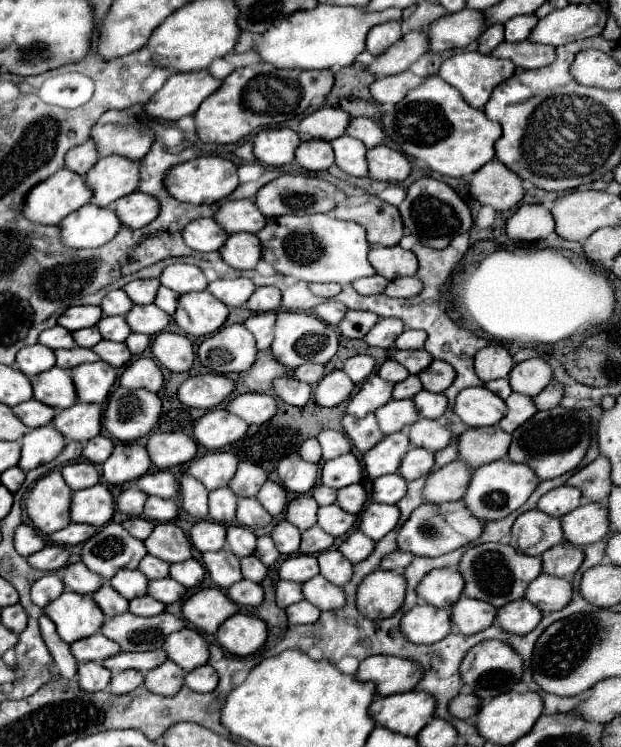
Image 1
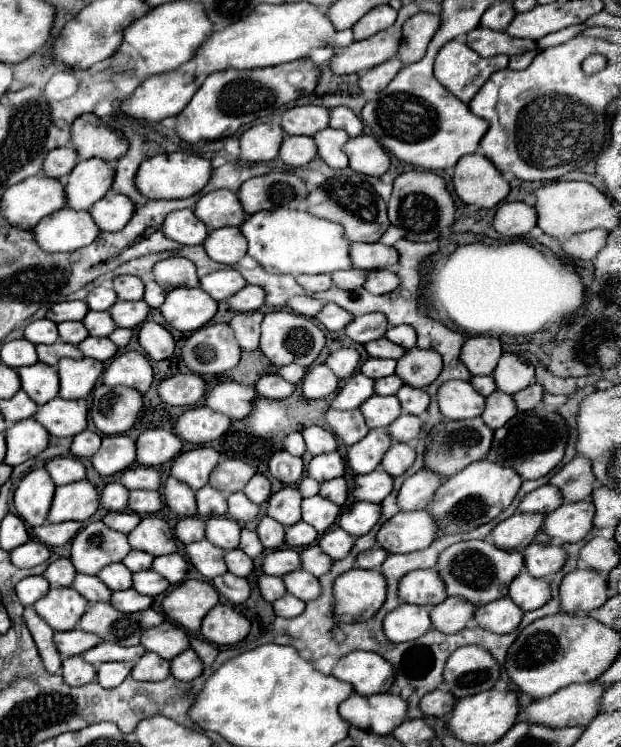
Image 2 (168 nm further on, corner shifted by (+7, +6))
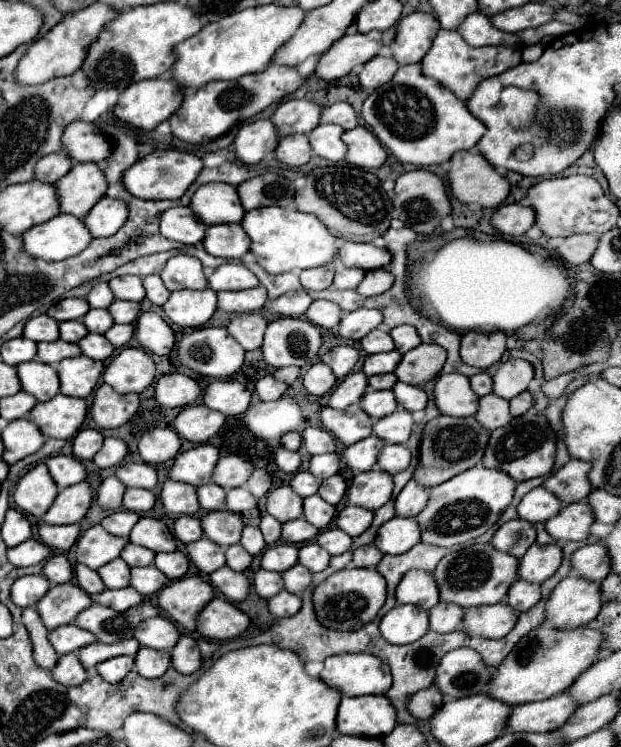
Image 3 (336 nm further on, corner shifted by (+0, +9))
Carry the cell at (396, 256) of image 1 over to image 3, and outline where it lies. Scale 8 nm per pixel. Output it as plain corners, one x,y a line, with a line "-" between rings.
345,242
339,248
339,260
343,266
355,266
363,270
377,270
387,268
391,262
391,254
385,248
379,248
375,244
357,244
357,242

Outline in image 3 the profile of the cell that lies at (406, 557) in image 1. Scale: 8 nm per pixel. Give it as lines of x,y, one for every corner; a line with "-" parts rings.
373,544
353,550
353,564
355,566
377,566
383,558
383,552
379,552

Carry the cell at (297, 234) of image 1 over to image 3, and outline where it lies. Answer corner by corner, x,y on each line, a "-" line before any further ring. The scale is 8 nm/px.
267,206
247,212
241,226
251,238
251,252
255,254
259,266
269,270
271,274
319,268
335,262
339,256
339,240
323,226
323,222
315,214

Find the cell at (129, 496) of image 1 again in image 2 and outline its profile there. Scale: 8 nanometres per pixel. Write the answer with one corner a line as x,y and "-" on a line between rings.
108,483
100,493
100,505
106,511
124,511
128,507
130,491
120,483

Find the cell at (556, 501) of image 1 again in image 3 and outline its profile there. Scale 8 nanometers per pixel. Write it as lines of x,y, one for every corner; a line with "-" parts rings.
539,486
521,500
521,504
517,506
517,512
519,512
519,518
535,524
535,522
545,522
547,518
553,518
555,514
559,514
559,510
563,510
563,506
565,504
559,502
555,494

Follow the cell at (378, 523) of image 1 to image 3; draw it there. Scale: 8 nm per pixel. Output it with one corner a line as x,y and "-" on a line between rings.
345,506
341,512
339,512
339,516
337,516
337,526
341,528
341,530
345,530
349,536
359,536
359,534
363,534
369,526
371,526
371,522
373,522
373,516
375,516
375,512
371,512
371,510
367,510
367,508
361,508
361,506

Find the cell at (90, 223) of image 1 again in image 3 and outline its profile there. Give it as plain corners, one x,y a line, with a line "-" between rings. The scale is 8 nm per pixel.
59,214
23,234
25,250
49,262
59,262
83,252
93,236
85,222
73,214

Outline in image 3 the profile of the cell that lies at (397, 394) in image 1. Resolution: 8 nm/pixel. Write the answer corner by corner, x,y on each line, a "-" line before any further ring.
377,374
369,378
369,388
371,390
391,390
397,382
395,374

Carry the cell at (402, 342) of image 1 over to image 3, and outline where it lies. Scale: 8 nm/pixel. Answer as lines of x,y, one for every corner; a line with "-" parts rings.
407,324
393,328
393,330
391,330
391,336
393,336
395,346
397,346
397,350
399,350
401,354
405,354
405,352
409,352
411,348
417,348
417,346
421,344
421,338
419,338
417,330
415,330
413,326
407,326

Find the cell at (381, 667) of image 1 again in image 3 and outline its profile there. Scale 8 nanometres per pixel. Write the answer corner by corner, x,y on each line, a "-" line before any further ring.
337,654
325,660
325,668
319,674
329,686
341,688
343,696
363,696
363,694
387,694
391,688
391,670
385,660
373,654

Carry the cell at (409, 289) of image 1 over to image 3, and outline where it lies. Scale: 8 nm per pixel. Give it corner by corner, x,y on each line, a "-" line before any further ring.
383,268
369,270
365,272
365,280
357,286
357,290
363,296
379,296
385,290
389,290
393,282
395,282
395,276
389,270
383,270

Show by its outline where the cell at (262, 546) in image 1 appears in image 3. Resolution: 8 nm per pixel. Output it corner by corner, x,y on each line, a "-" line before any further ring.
245,526
243,528
243,536
241,536
241,546
249,552
249,554
259,554
267,544
263,540
263,534
259,528
253,528
253,526

